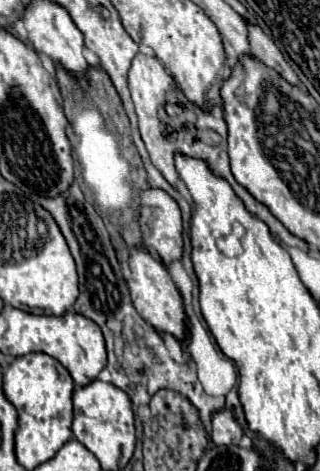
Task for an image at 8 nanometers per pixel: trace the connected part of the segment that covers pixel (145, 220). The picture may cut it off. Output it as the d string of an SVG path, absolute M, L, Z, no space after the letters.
M148 189L142 193L140 227L144 243L156 249L166 265L182 259L182 213L166 191Z

